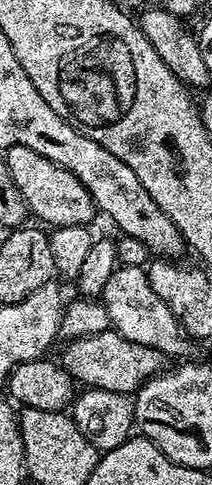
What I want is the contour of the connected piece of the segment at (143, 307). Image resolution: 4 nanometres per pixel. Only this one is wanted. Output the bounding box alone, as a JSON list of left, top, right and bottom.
[101,265,193,358]

